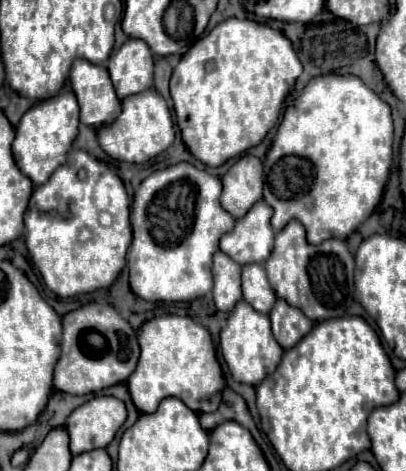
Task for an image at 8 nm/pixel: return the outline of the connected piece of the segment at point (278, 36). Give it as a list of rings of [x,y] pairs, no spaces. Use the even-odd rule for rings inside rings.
[[[227,18],[207,36],[197,40],[175,66],[171,76],[171,98],[181,138],[189,152],[209,168],[217,168],[227,160],[261,144],[279,118],[281,104],[301,74],[301,62],[283,32],[253,20]]]

